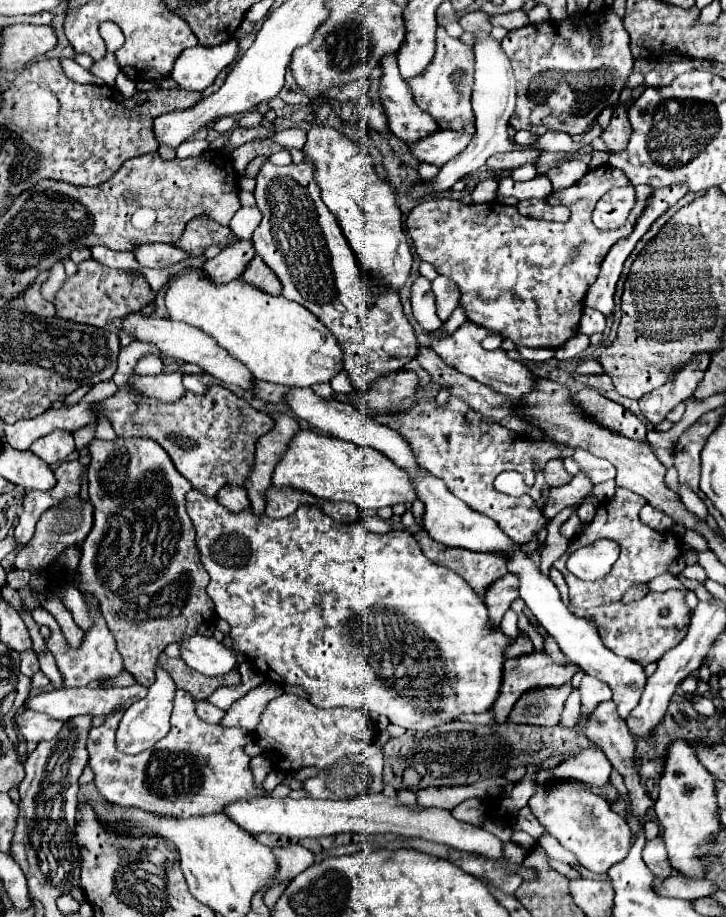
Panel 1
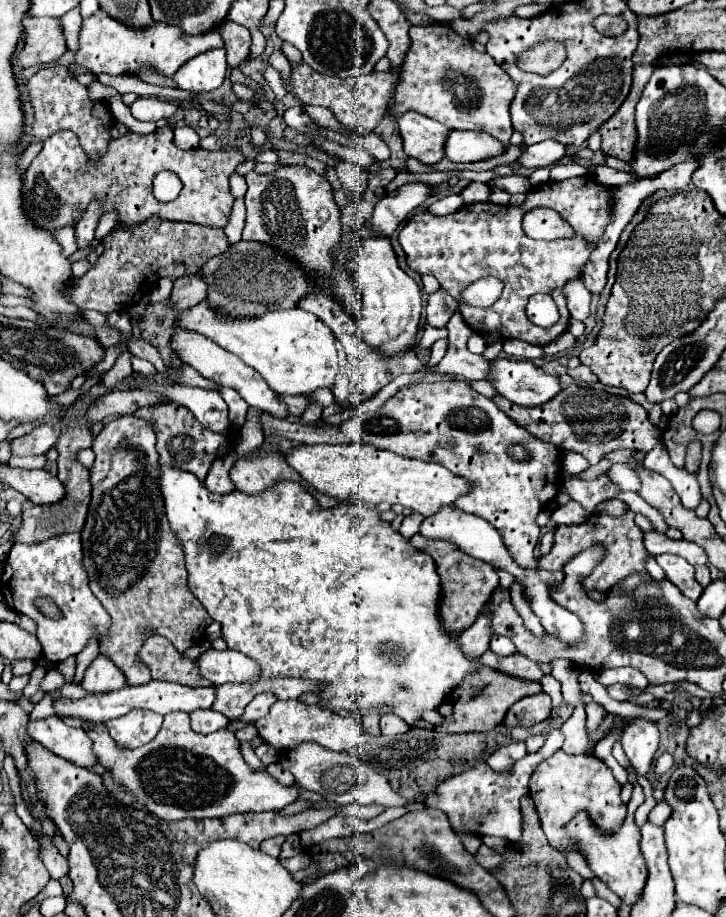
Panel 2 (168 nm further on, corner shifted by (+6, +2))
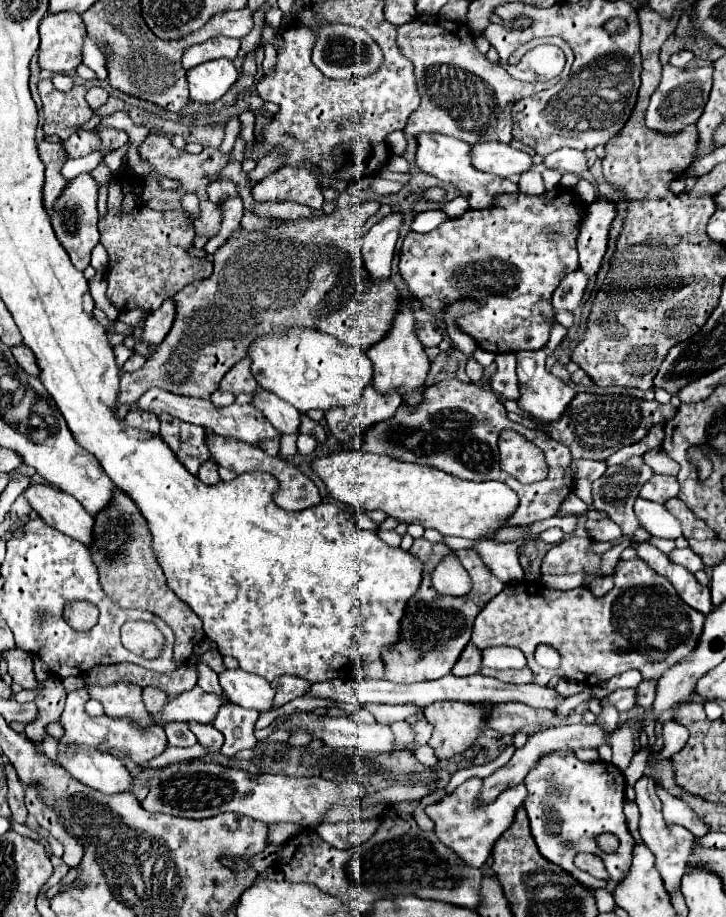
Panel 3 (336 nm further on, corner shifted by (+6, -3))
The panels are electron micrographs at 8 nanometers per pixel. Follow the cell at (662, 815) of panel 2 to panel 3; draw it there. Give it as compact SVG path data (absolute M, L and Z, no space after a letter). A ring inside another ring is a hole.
M657 782L655 786L657 786L657 796L659 796L659 800L663 802L663 816L665 816L667 822L685 826L685 828L691 830L691 834L695 834L697 838L709 834L707 824L705 824L683 800L671 796L659 782Z

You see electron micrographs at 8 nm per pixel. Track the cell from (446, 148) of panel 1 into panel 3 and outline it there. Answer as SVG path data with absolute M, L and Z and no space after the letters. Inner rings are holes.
M479 142L473 146L471 160L477 170L491 172L503 178L519 176L533 166L533 158L509 144L501 142Z

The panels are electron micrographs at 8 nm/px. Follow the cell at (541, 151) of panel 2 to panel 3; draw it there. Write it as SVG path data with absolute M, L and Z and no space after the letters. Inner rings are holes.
M559 148L553 154L549 154L545 158L545 166L553 168L553 170L559 170L561 174L569 172L569 174L575 174L575 176L581 176L583 172L589 170L585 152L571 150L571 148Z

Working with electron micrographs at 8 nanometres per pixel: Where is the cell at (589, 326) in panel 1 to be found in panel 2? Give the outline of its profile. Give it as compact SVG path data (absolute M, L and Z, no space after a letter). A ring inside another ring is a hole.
M571 281L569 285L563 287L563 295L567 299L567 309L573 319L585 321L589 317L589 303L591 303L591 293L585 289L583 281Z

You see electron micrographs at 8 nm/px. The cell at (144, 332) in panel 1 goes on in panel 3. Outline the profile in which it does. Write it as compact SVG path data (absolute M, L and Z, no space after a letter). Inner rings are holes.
M261 392L253 400L255 408L259 408L265 418L281 432L281 434L297 434L301 426L301 412L291 404L283 402L273 392Z

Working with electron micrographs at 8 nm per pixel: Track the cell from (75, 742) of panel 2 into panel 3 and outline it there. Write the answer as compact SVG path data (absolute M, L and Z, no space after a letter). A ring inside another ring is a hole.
M69 746L69 754L63 752L57 758L75 780L91 786L93 790L103 794L119 794L131 790L133 778L129 770L119 758L111 754L99 752L95 748L83 750L79 746Z

